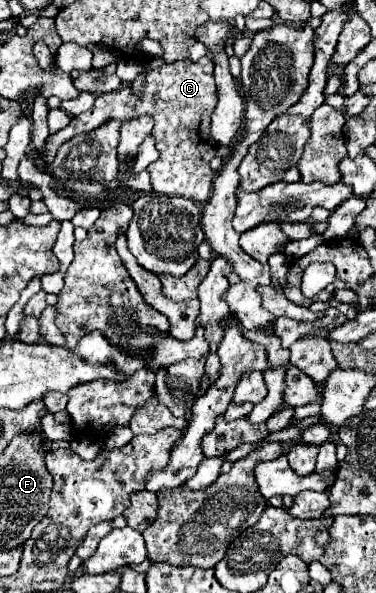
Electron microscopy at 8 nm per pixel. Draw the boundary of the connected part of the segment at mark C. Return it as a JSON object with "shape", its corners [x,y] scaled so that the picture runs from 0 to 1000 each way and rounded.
{"shape":[[[540,94],[529,105],[508,105],[497,98],[471,101],[455,108],[434,108],[428,115],[396,118],[386,125],[386,142],[375,155],[354,155],[338,145],[332,152],[306,152],[258,162],[242,185],[194,196],[178,216],[130,229],[120,243],[120,260],[104,266],[104,273],[120,277],[141,273],[141,263],[152,260],[152,250],[168,239],[194,233],[199,226],[226,226],[226,219],[242,223],[247,216],[263,216],[290,199],[332,206],[348,196],[396,192],[412,202],[407,229],[418,236],[418,253],[428,260],[423,270],[407,280],[396,280],[407,320],[434,331],[487,331],[519,341],[551,341],[572,300],[572,290],[561,287],[556,273],[572,266],[577,250],[556,223],[556,196],[577,175],[566,111],[572,108],[556,94]]]}

